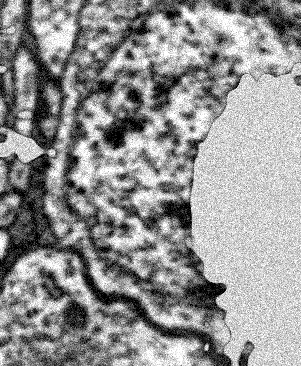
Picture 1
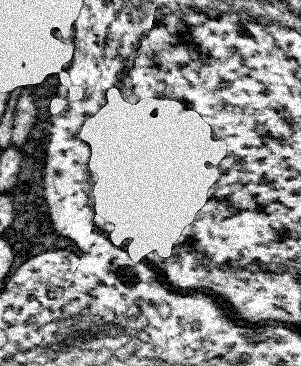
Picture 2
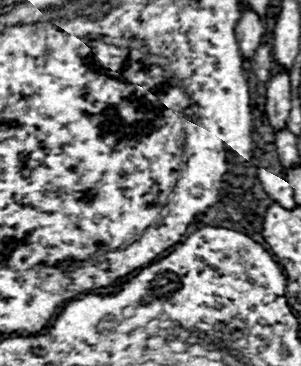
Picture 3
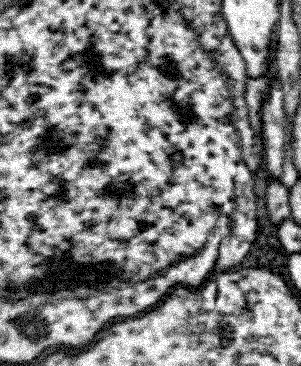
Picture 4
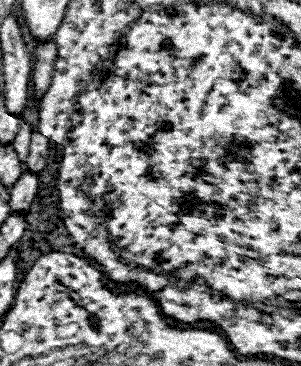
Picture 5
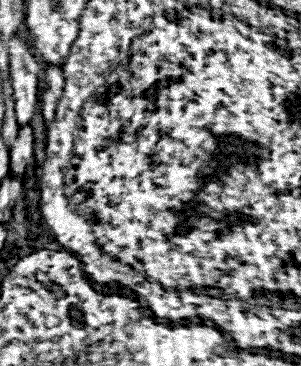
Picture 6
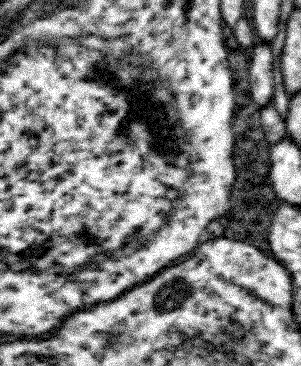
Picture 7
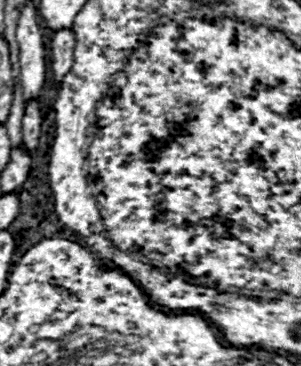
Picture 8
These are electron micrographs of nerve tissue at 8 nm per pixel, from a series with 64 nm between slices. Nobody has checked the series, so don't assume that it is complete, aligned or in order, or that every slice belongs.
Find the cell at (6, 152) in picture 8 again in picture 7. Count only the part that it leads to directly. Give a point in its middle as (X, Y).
(299, 119)

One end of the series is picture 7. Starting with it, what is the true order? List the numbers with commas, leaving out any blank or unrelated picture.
7, 3, 2, 8, 5, 6, 1, 4

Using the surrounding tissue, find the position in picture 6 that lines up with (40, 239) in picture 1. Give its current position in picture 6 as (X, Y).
(36, 245)

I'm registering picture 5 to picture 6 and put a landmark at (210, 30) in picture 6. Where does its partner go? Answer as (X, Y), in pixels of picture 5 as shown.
(202, 19)

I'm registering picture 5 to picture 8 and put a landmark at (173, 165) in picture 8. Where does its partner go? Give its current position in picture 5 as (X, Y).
(158, 159)

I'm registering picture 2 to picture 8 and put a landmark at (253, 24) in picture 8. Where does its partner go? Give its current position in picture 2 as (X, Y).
(260, 13)

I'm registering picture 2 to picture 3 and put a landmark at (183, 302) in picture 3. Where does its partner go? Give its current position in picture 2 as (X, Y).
(115, 295)

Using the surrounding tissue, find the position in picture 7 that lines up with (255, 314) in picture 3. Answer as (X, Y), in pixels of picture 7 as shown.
(263, 325)

